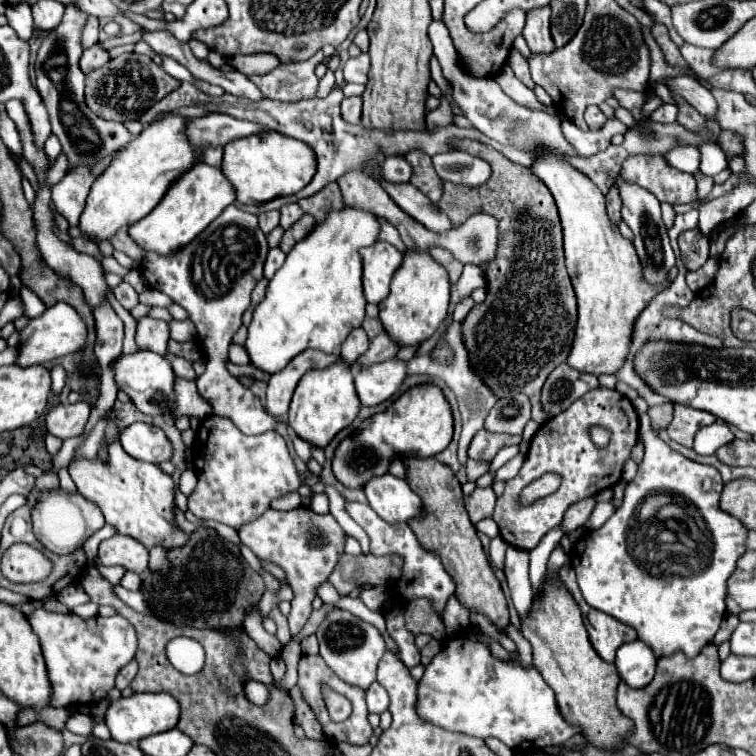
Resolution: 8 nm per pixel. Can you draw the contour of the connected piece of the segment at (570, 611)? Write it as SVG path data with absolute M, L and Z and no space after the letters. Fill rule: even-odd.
M557 575L547 579L541 603L531 609L529 619L521 627L523 637L533 647L533 665L543 675L545 683L555 691L557 705L565 719L579 725L583 735L599 749L611 749L623 743L623 737L633 729L633 723L621 715L615 705L619 675L613 663L603 661L589 643L581 611L575 599L557 583Z

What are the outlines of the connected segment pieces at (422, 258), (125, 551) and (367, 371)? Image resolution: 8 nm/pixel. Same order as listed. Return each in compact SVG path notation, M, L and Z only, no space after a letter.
M405 251L401 269L393 275L391 293L379 303L379 319L385 331L399 345L417 345L429 339L447 315L449 307L449 275L427 251Z
M115 533L111 539L101 541L97 559L101 565L121 565L127 571L143 573L149 565L149 551L135 539Z
M389 359L383 363L375 363L371 367L363 367L355 375L355 389L361 405L379 405L387 401L403 383L407 375L405 361Z

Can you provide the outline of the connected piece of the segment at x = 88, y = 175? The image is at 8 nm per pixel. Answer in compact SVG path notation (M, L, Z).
M111 157L97 163L93 169L79 167L75 171L69 171L61 183L55 185L53 189L53 203L57 207L57 213L63 215L69 225L79 223L79 215L83 211L86 203L87 193L91 183L103 173L103 169L111 163Z

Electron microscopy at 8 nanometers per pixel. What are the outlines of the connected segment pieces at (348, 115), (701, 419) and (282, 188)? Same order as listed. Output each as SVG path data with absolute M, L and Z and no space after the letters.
M347 97L341 103L341 115L347 123L357 125L361 121L361 97Z
M674 404L673 421L667 427L667 435L677 441L679 445L685 447L693 447L693 437L695 433L705 427L711 425L715 421L715 415L707 413L707 411L699 411L699 409L691 409L685 405Z
M271 131L269 135L253 135L251 139L235 139L225 145L223 173L237 191L237 201L247 205L267 203L275 197L285 197L301 191L317 171L313 149L293 137Z

